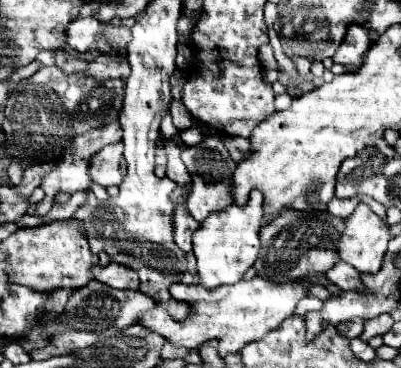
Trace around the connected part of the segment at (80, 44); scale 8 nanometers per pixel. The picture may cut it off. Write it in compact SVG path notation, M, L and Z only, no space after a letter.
M89 16L89 18L77 18L75 22L71 22L71 26L67 26L67 44L77 50L77 52L87 52L87 50L95 50L95 38L93 34L97 34L97 26L99 22Z

